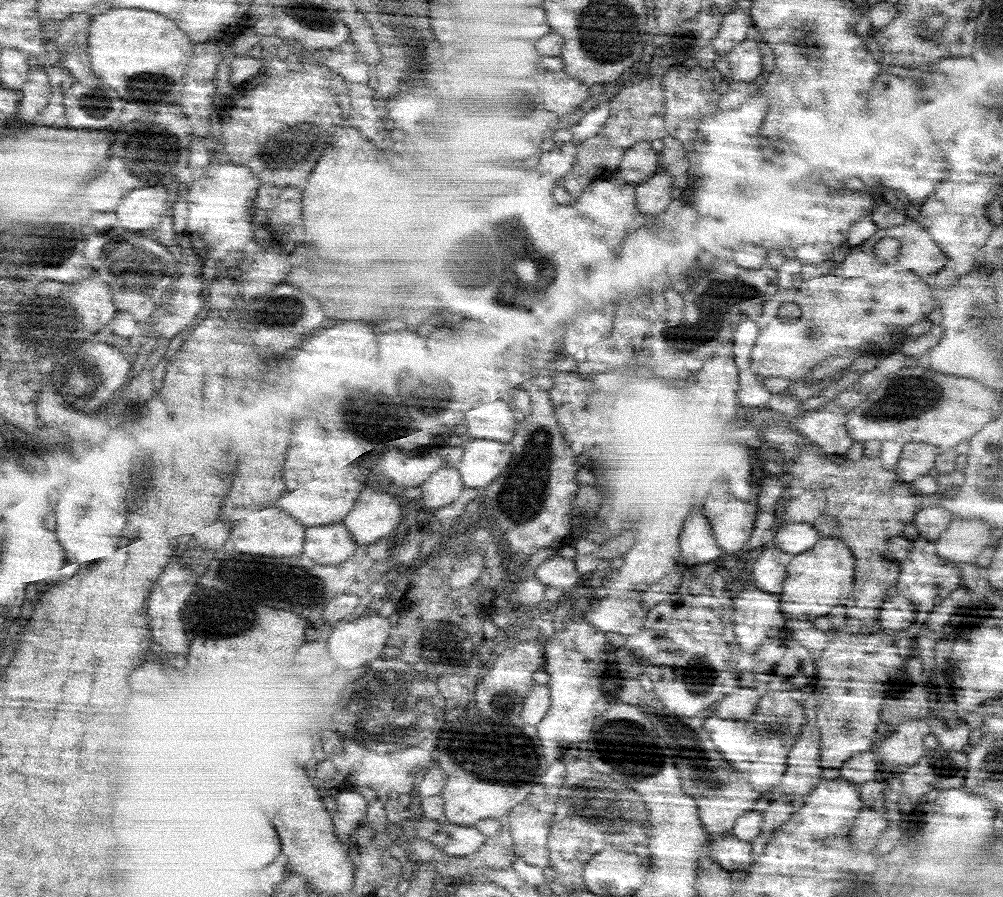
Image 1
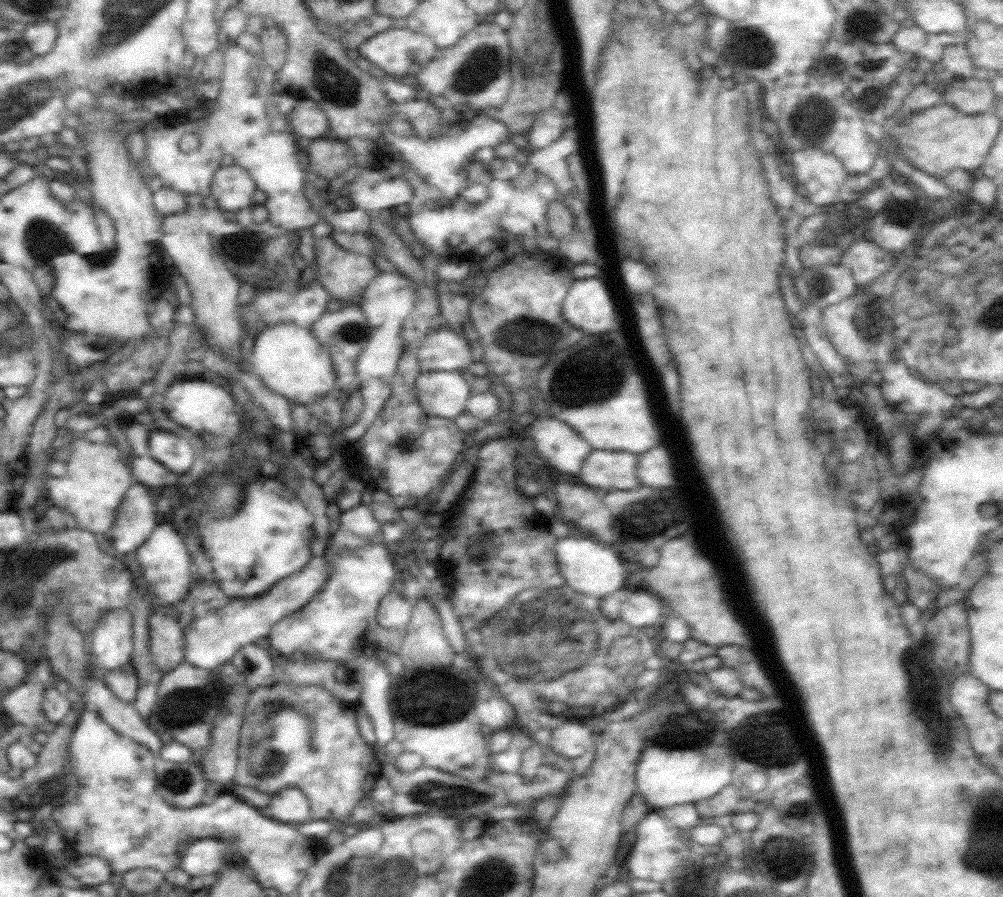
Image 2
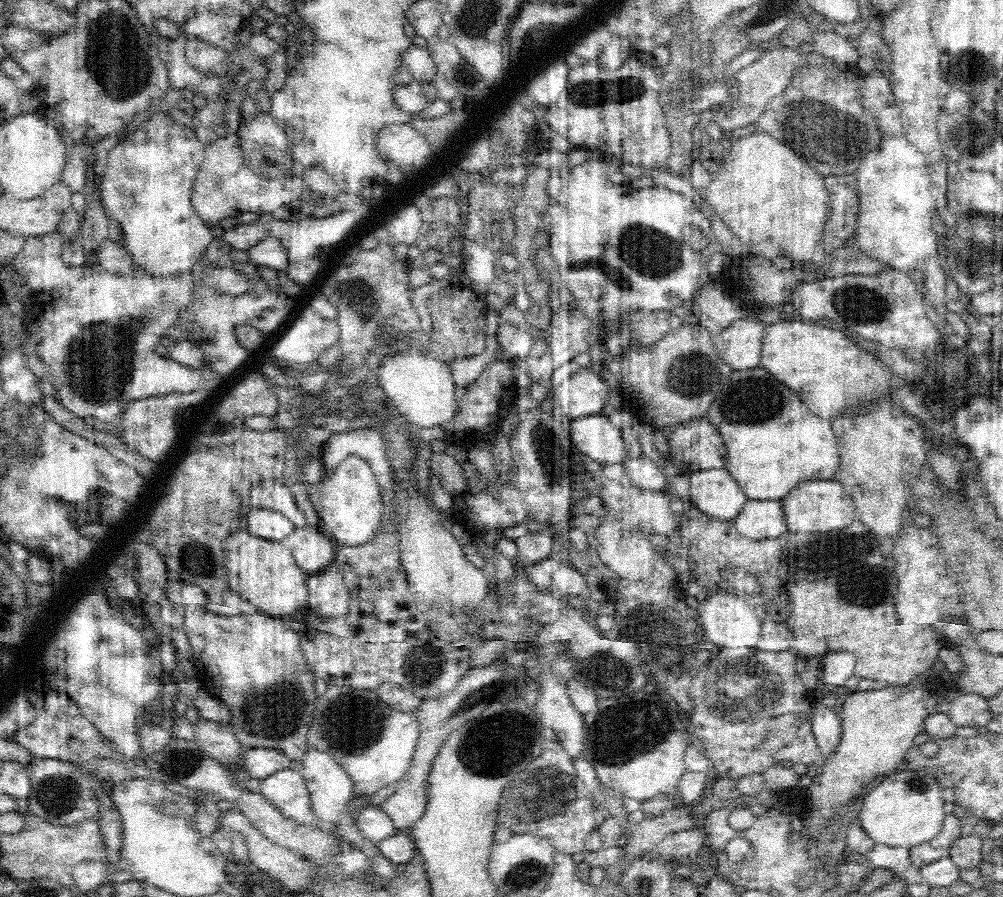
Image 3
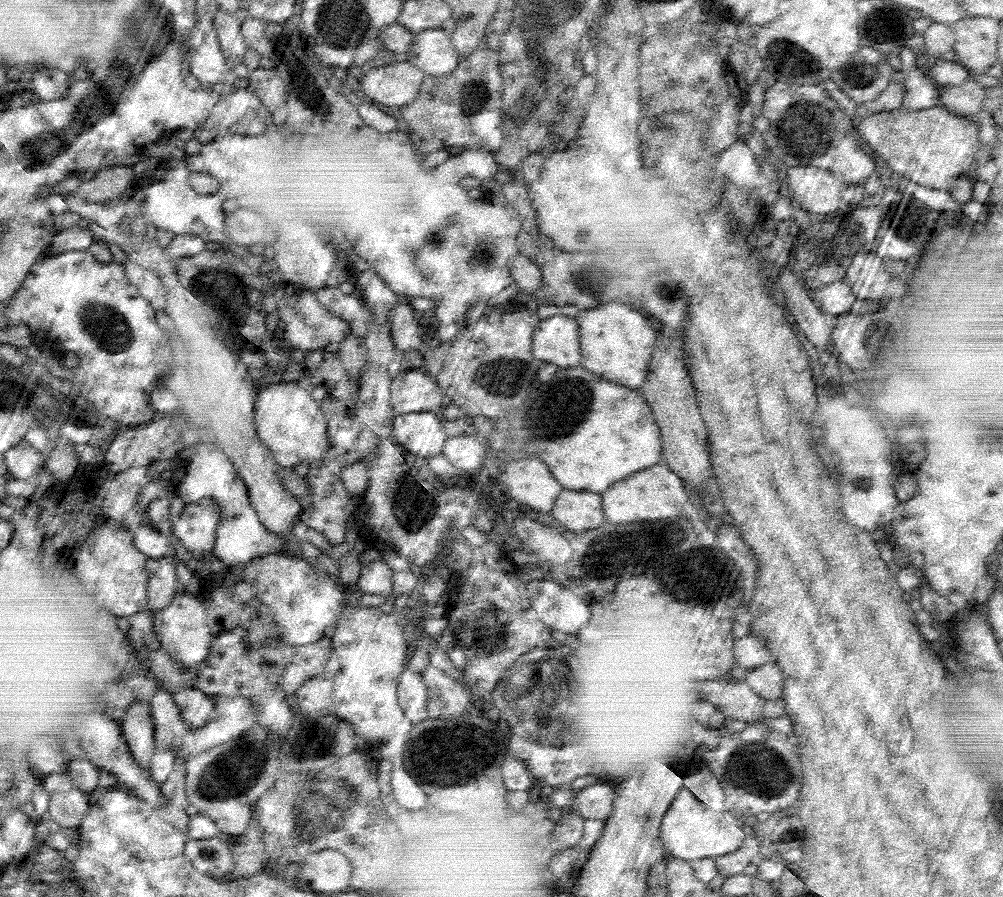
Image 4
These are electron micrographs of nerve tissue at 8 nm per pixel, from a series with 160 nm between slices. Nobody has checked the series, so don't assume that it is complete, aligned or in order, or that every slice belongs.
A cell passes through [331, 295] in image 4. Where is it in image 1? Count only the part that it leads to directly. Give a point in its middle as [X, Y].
[581, 338]

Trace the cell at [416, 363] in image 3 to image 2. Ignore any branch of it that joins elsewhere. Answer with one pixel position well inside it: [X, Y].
[285, 357]

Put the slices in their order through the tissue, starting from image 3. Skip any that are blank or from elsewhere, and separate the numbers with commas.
3, 1, 4, 2

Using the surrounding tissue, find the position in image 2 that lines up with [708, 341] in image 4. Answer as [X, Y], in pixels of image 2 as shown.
[696, 329]

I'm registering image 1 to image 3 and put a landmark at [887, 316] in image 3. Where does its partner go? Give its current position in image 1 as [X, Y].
[241, 329]

